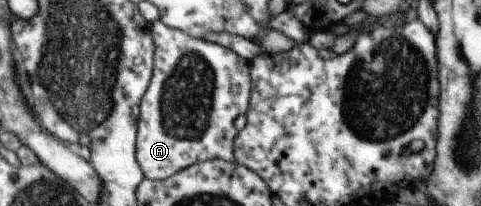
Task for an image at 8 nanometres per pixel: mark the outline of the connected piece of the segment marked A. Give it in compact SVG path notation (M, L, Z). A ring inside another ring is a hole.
M155 20L150 35L156 45L153 52L152 76L148 88L139 104L139 122L136 124L136 160L144 178L163 180L179 170L197 162L223 160L236 162L233 158L233 120L247 110L251 98L251 69L244 57L237 56L232 49L169 27Z

